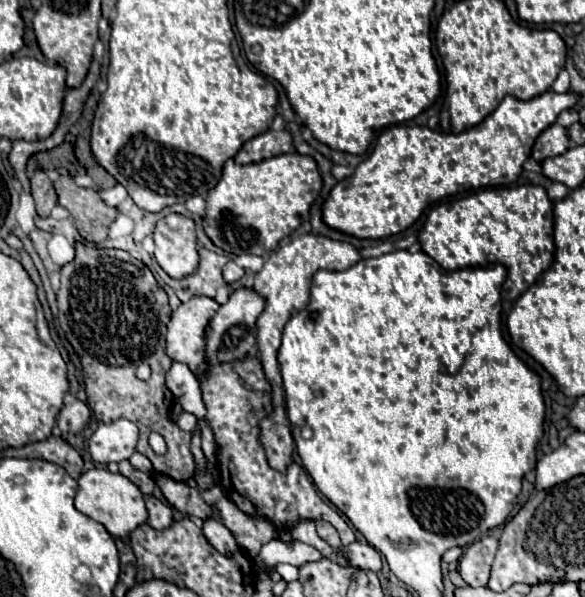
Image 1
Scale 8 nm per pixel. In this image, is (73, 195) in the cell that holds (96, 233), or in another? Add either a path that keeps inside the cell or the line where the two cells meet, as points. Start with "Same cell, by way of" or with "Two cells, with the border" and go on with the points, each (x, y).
Same cell, by way of (81, 215)

